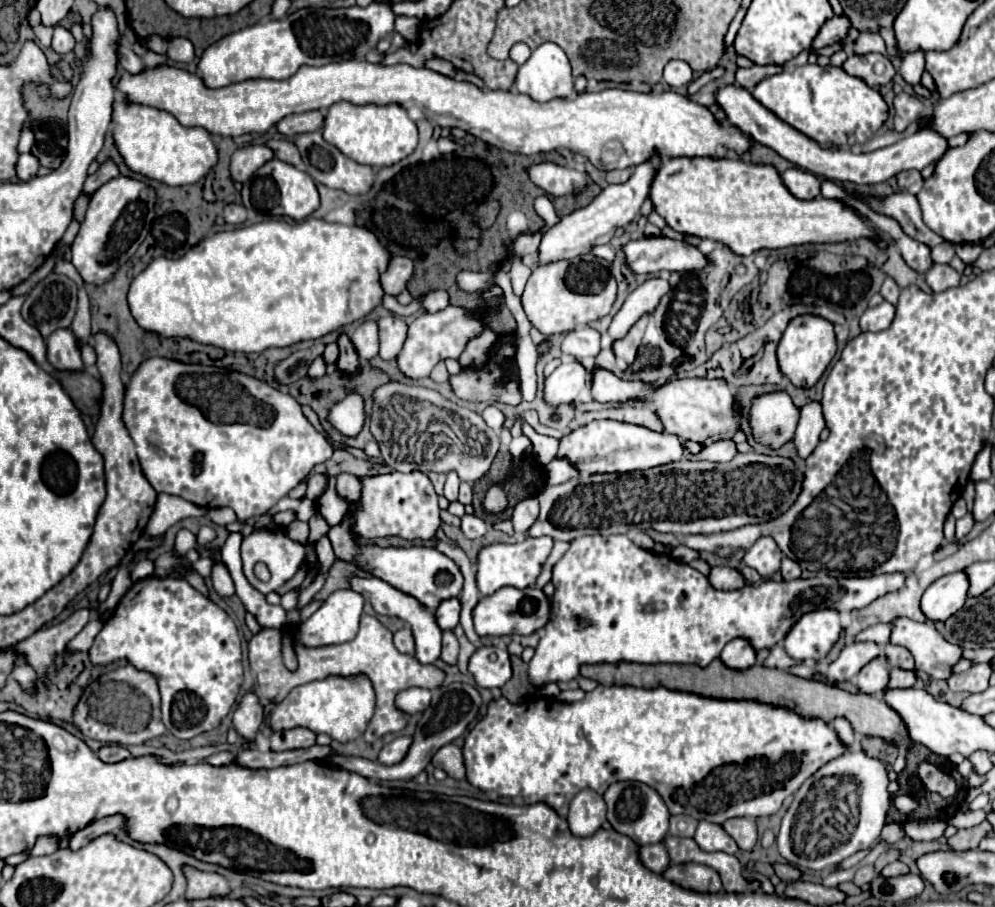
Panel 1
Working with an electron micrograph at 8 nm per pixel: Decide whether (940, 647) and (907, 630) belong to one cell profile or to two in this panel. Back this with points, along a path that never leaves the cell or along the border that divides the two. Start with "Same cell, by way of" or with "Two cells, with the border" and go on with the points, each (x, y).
Same cell, by way of (924, 632)

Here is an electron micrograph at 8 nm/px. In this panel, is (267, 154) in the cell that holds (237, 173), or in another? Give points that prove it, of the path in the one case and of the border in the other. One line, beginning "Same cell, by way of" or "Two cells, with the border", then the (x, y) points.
Same cell, by way of (239, 160)

